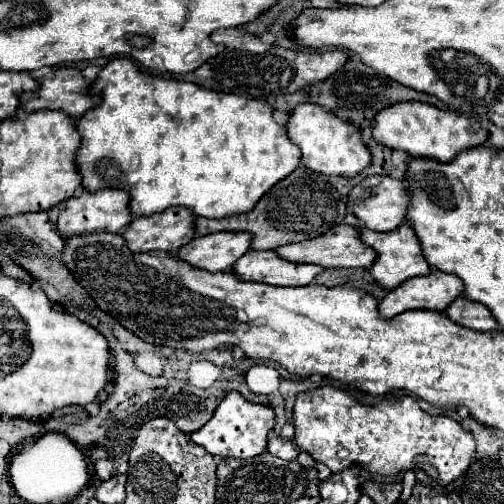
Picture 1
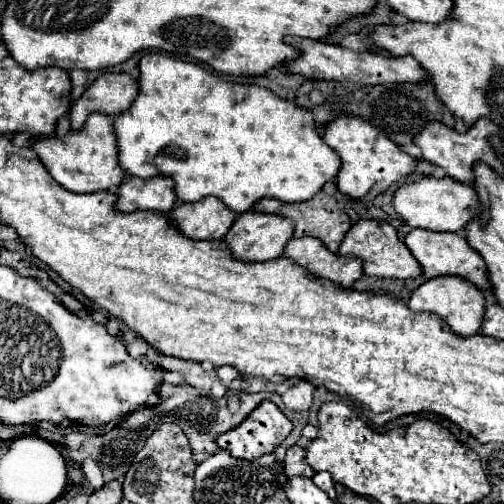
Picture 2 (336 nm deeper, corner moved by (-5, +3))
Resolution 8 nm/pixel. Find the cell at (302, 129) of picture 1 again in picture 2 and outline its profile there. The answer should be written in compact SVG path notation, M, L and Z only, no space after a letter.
M350 115L336 117L326 125L322 139L342 159L336 185L340 193L350 195L352 199L362 199L378 181L382 181L380 189L386 189L392 181L398 181L398 177L412 173L416 165L414 157L402 153L394 141L384 137L376 127L372 127L368 121L362 121L360 117L350 117Z

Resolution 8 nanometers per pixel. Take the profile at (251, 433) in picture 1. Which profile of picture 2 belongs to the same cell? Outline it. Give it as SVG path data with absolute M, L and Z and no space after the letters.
M262 401L238 427L222 433L218 439L216 439L216 445L220 449L226 449L230 451L232 457L238 457L238 459L256 459L256 457L262 457L266 453L272 453L292 431L292 423L290 419L278 409L276 403L272 401Z

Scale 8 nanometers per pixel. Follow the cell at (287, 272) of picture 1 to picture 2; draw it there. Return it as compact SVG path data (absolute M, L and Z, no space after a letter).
M312 237L290 239L284 247L284 257L298 263L314 277L330 279L342 287L352 287L352 283L362 275L362 261L330 253L322 241Z

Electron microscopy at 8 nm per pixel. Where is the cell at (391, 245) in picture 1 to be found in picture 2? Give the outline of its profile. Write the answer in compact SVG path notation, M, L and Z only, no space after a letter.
M412 229L402 237L402 241L412 251L416 261L422 265L424 279L432 279L438 275L458 275L468 279L480 289L490 289L490 285L486 285L486 265L482 265L482 257L478 257L478 253L474 253L474 249L466 245L462 233L438 233L426 229Z

